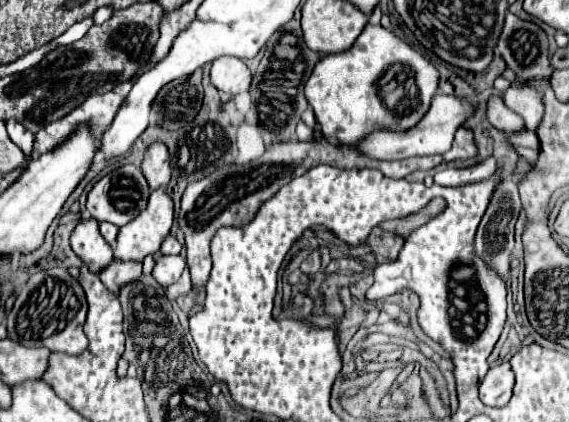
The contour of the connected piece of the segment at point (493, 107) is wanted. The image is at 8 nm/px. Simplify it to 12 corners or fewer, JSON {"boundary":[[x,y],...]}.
{"boundary":[[490,97],[488,119],[506,137],[526,129],[500,97]]}

